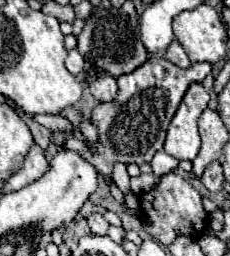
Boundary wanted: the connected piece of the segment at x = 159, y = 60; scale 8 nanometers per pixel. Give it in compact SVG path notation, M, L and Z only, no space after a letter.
M149 56L147 62L139 66L139 70L133 70L131 74L123 74L117 78L119 94L113 102L105 102L93 108L93 120L101 136L101 140L93 144L95 154L91 154L91 150L75 136L69 136L65 140L65 146L69 150L79 152L87 162L91 162L105 176L105 180L111 180L115 162L123 162L123 164L151 162L153 154L157 150L163 150L167 126L177 106L181 104L187 86L191 82L203 82L203 78L209 72L211 72L211 64L207 62L193 64L183 70L163 56Z

